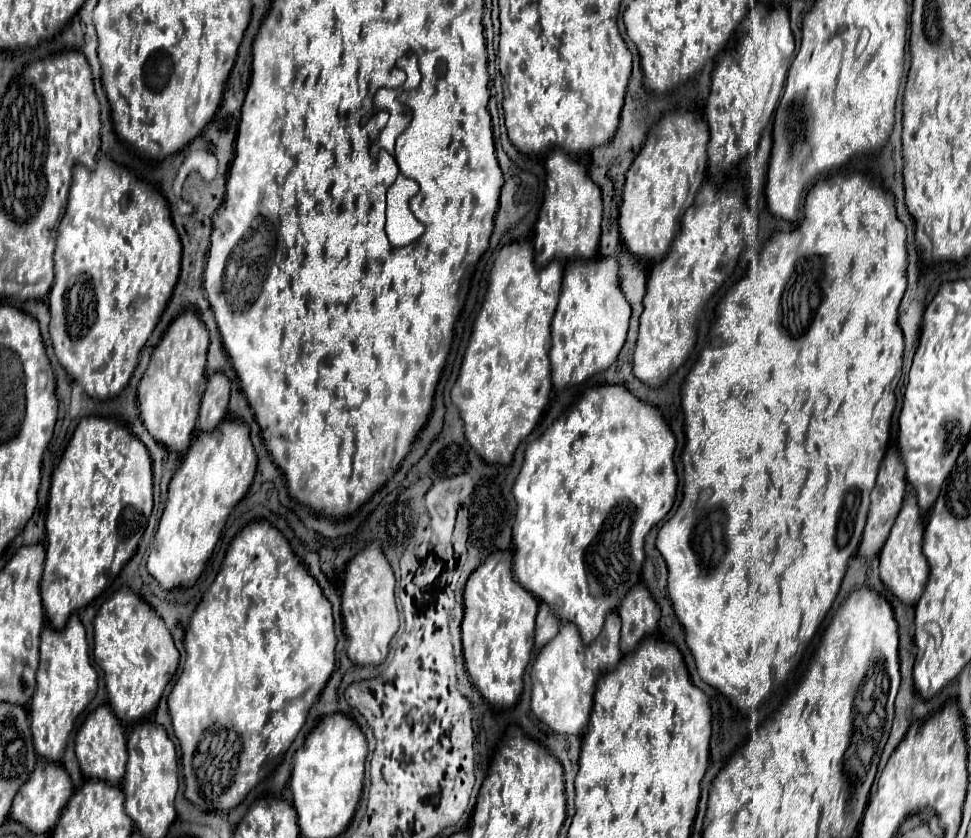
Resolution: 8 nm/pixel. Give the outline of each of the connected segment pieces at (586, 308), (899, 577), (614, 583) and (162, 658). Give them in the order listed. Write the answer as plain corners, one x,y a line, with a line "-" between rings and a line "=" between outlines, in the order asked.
570,261
566,265
560,301
552,321
550,363
554,389
578,385
590,375
608,369
626,341
628,319
630,303
618,285
618,261
=
910,493
910,495
906,495
904,505
892,527
892,533
890,533
884,549
880,551
880,579
906,605
914,605
922,597
926,581
928,581
930,567
922,553
922,537
924,537
924,525
922,525
920,509
918,509
914,493
=
615,384
587,390
526,449
524,465
514,481
518,503
512,527
514,575
524,589
550,605
558,619
572,621
584,645
598,637
606,615
616,611
622,597
640,581
646,557
644,537
676,501
674,447
676,439
662,413
=
122,587
98,611
94,619
94,659
104,671
108,701
122,723
136,723
152,715
174,677
180,653
162,617
132,589

